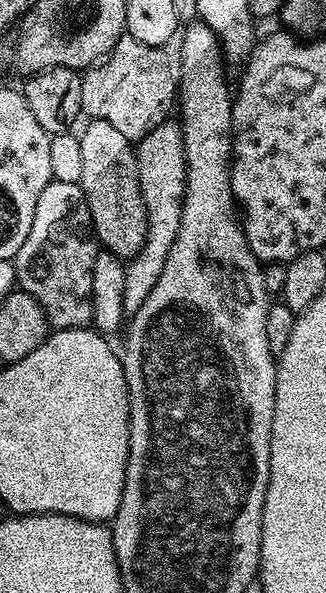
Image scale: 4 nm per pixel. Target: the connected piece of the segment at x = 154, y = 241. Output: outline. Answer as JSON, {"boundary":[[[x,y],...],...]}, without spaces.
{"boundary":[[[169,119],[156,126],[152,134],[137,141],[136,151],[140,190],[148,214],[148,230],[144,246],[126,264],[124,310],[128,314],[133,314],[136,310],[140,310],[140,306],[144,306],[144,298],[152,294],[152,286],[156,286],[156,281],[160,279],[164,262],[168,262],[168,250],[172,250],[172,242],[176,242],[182,199],[186,197],[186,151],[182,141],[181,123]]]}

